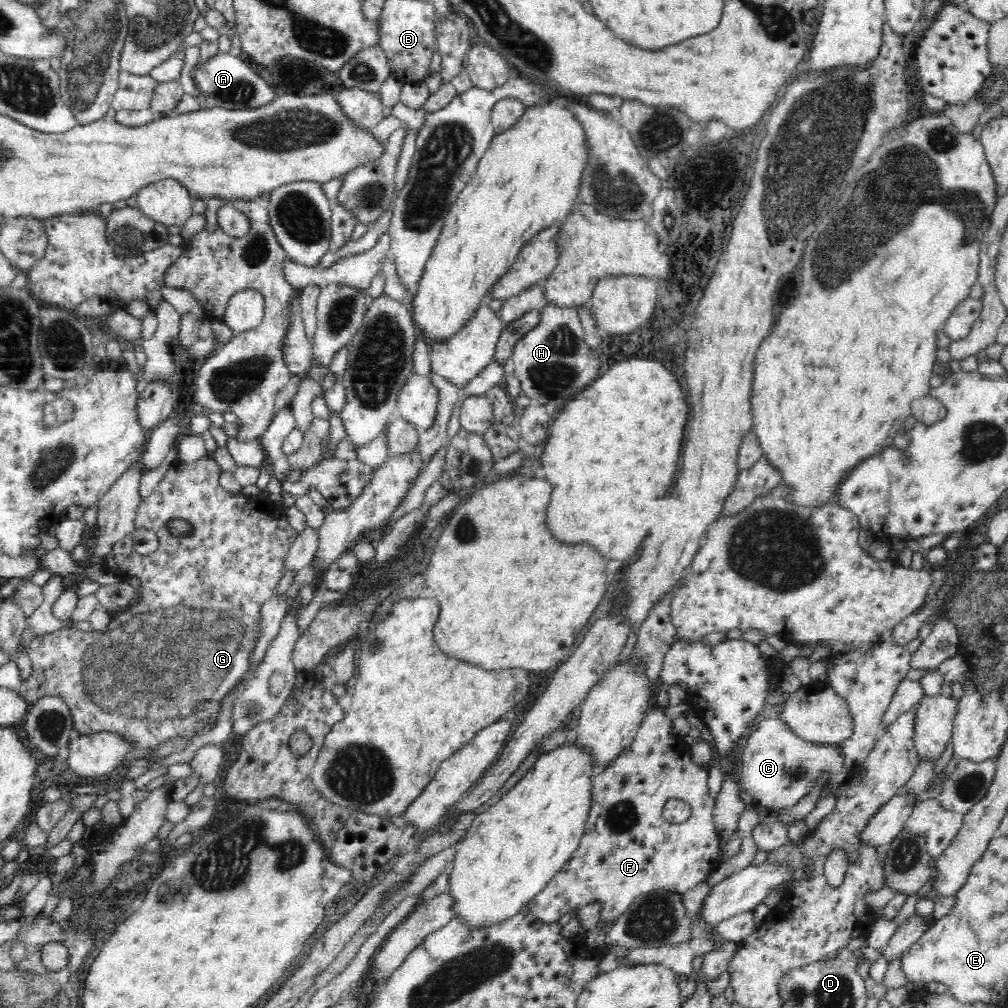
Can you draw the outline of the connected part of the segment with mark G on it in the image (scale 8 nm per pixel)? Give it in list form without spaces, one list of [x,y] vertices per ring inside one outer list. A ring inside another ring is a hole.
[[[210,454],[190,464],[176,462],[168,468],[167,473],[154,488],[152,494],[146,498],[141,498],[135,514],[134,529],[152,530],[159,540],[158,550],[152,552],[152,554],[138,554],[132,548],[132,544],[134,544],[132,536],[126,535],[122,540],[116,542],[114,548],[112,548],[112,553],[104,562],[104,566],[118,576],[125,578],[134,576],[140,579],[141,586],[136,590],[132,602],[127,607],[122,607],[120,611],[112,613],[108,613],[100,603],[97,603],[96,608],[88,618],[91,631],[84,632],[76,630],[76,628],[62,627],[52,633],[35,635],[30,642],[30,646],[26,648],[32,672],[29,678],[19,686],[17,692],[20,697],[25,698],[30,705],[40,700],[40,698],[60,697],[69,706],[73,724],[76,728],[75,734],[91,735],[97,732],[111,732],[113,735],[125,739],[125,742],[133,746],[133,756],[147,753],[150,750],[154,751],[160,744],[171,742],[174,739],[196,738],[198,734],[207,732],[216,725],[217,716],[221,712],[221,705],[224,704],[224,700],[228,698],[229,693],[233,692],[233,689],[238,689],[241,686],[240,682],[246,678],[248,672],[254,666],[252,656],[254,656],[256,650],[256,640],[260,636],[261,606],[264,601],[267,601],[267,598],[274,594],[280,580],[283,578],[287,570],[285,565],[289,553],[293,549],[293,542],[298,534],[288,523],[288,517],[284,510],[278,509],[274,502],[260,497],[254,499],[245,498],[242,494],[232,494],[232,492],[224,490],[220,486],[222,471],[222,468],[218,466],[217,458]],[[174,517],[184,517],[188,521],[192,521],[194,534],[190,534],[188,538],[172,538],[168,534],[165,524],[168,519]]]

